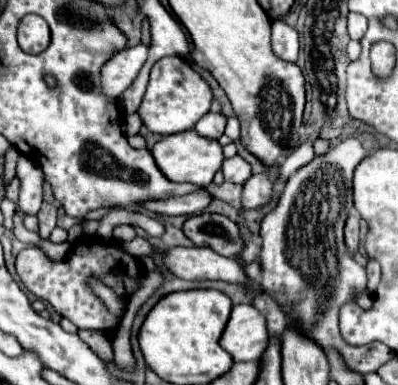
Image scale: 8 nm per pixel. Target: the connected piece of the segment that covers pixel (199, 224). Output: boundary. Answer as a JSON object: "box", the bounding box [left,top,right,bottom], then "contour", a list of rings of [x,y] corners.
{"box":[182,215,244,257],"contour":[[[194,215],[184,223],[182,231],[194,245],[210,247],[224,257],[238,257],[244,249],[244,239],[240,237],[238,223],[226,215]]]}

